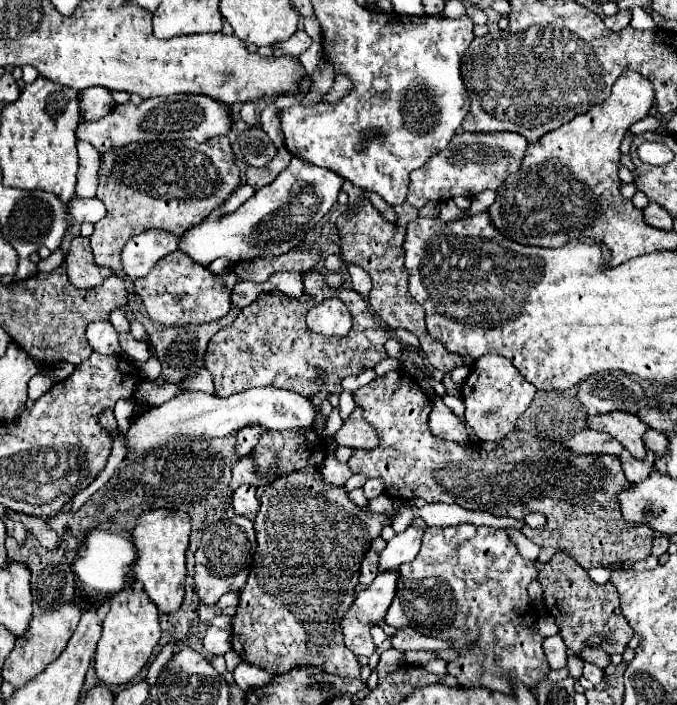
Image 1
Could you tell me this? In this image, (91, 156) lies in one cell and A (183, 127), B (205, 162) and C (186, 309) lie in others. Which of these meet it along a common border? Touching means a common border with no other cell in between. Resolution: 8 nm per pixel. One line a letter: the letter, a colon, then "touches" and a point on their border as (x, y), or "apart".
A: touches (91, 146)
B: touches (98, 175)
C: apart

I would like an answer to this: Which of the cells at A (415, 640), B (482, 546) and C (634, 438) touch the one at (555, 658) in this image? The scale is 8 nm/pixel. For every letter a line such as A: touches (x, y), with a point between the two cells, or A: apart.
A: apart
B: touches (545, 654)
C: apart

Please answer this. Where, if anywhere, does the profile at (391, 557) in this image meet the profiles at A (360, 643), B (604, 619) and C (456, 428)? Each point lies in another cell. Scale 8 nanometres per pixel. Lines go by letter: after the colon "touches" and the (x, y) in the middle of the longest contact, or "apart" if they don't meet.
A: touches (389, 570)
B: apart
C: apart

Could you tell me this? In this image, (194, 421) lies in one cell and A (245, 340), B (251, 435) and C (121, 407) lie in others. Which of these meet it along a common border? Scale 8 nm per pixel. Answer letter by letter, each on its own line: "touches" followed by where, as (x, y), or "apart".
A: touches (263, 387)
B: touches (250, 425)
C: touches (129, 427)

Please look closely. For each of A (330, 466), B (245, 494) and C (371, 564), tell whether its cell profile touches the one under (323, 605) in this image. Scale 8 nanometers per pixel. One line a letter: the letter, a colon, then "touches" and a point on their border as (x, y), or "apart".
A: touches (327, 482)
B: touches (257, 509)
C: touches (363, 559)

